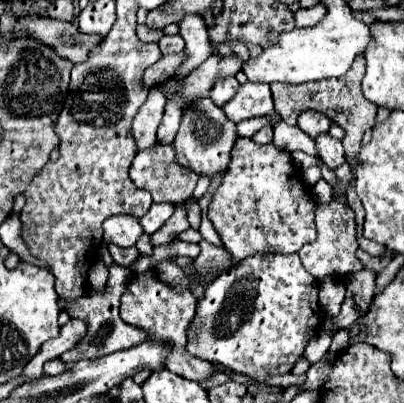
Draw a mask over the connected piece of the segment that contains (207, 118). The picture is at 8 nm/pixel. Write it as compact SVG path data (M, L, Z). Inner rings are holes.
M202 99L184 111L172 147L176 151L176 163L180 163L180 167L184 167L186 171L196 171L200 177L206 175L214 179L216 175L228 171L230 149L234 147L234 143L236 143L236 123L228 121L224 111L216 107L210 99Z

